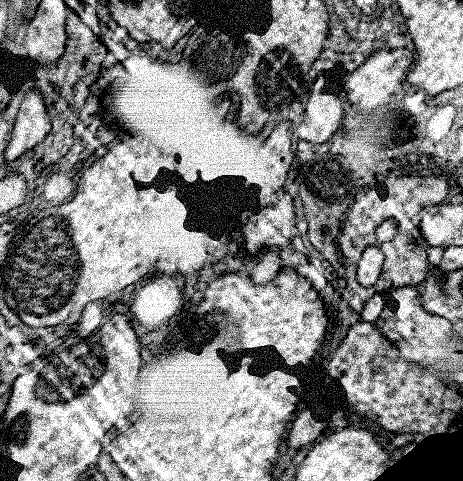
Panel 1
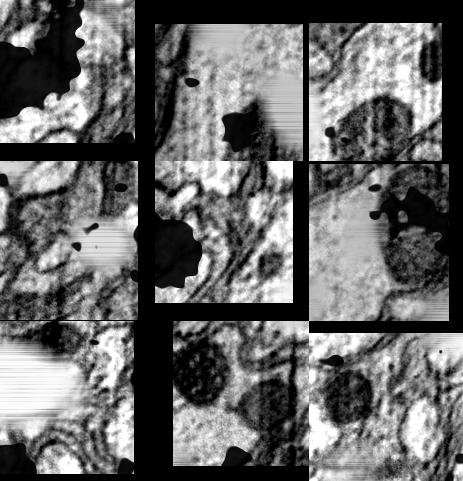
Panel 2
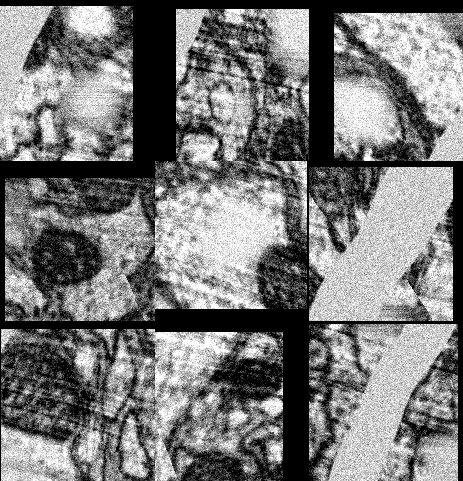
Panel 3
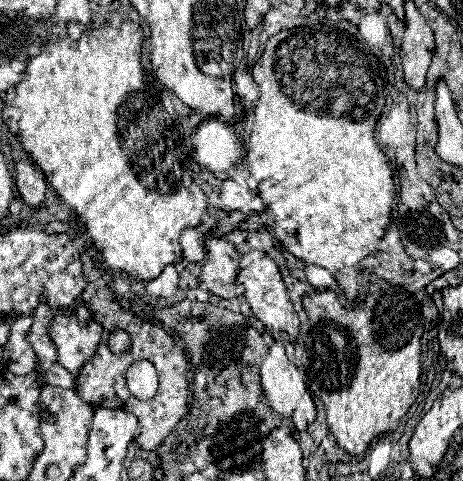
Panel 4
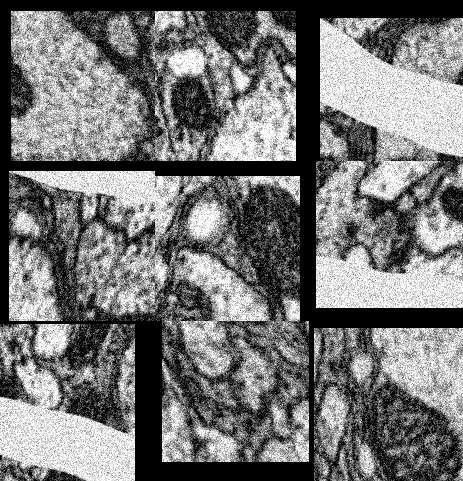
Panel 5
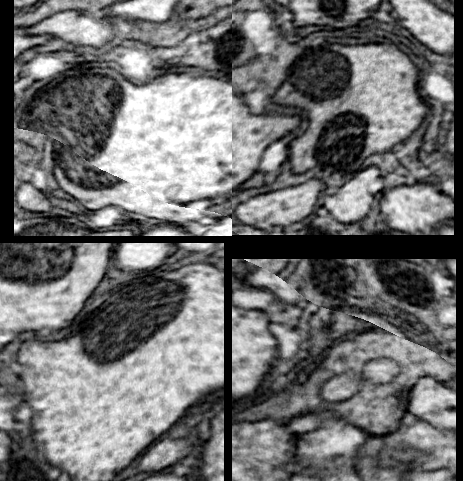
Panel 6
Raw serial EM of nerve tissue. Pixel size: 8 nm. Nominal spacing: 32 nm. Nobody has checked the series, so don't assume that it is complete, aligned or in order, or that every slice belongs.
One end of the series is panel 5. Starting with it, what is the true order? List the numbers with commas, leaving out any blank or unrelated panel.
5, 1, 6, 4, 3, 2

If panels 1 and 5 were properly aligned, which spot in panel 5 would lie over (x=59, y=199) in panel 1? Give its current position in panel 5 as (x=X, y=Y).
(x=370, y=377)

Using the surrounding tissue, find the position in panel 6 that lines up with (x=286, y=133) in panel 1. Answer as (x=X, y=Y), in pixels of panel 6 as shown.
(x=316, y=192)

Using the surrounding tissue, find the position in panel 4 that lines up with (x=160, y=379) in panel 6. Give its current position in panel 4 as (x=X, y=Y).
(x=95, y=178)

